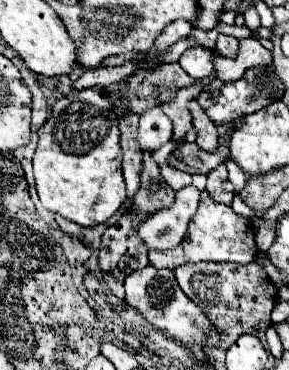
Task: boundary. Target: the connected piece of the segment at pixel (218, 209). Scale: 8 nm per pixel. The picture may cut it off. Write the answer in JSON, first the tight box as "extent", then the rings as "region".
{"extent":[149,191,257,269],"region":[[[201,191],[201,201],[197,213],[189,221],[187,237],[171,251],[149,251],[149,261],[155,269],[177,269],[185,263],[199,263],[199,261],[227,261],[237,265],[247,265],[257,259],[257,245],[253,239],[251,225],[239,217],[231,207],[215,203],[207,191]]]}

